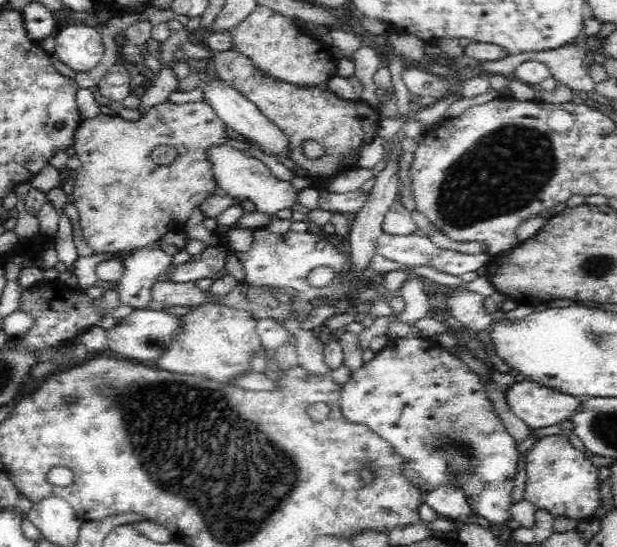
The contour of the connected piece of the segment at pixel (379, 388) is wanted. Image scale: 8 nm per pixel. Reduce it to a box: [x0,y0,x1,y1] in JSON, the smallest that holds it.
[340,337,520,528]

